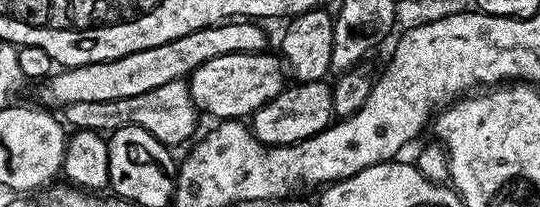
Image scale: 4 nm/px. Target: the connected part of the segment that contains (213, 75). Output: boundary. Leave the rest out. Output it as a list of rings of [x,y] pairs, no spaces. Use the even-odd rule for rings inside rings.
[[[262,52],[260,54],[228,54],[215,56],[215,60],[207,60],[207,64],[199,64],[187,79],[190,98],[196,109],[202,115],[210,114],[213,120],[245,120],[256,110],[263,108],[275,96],[279,96],[286,89],[287,70],[282,59],[276,53]]]

